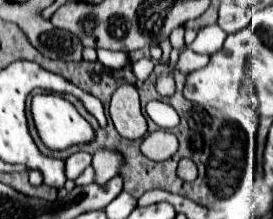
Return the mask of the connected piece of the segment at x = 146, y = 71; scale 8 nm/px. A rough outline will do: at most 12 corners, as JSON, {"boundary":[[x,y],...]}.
{"boundary":[[139,59],[133,63],[133,75],[145,81],[153,73],[151,59]]}

